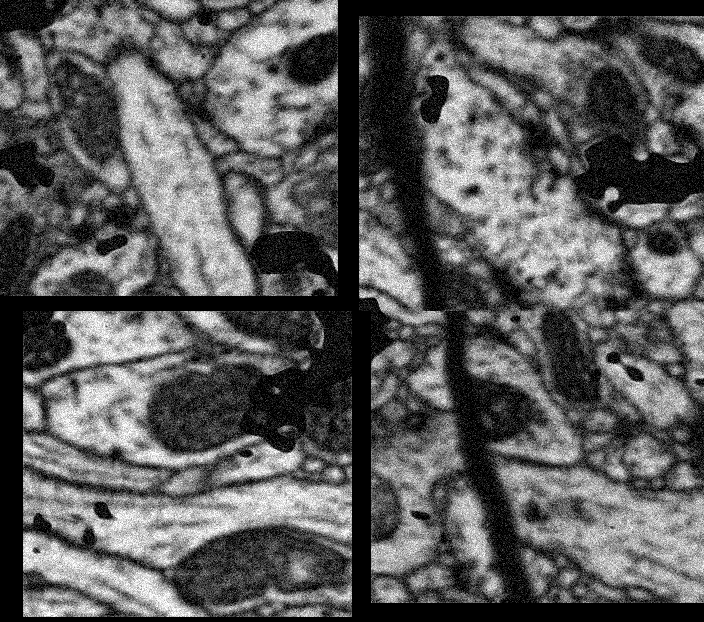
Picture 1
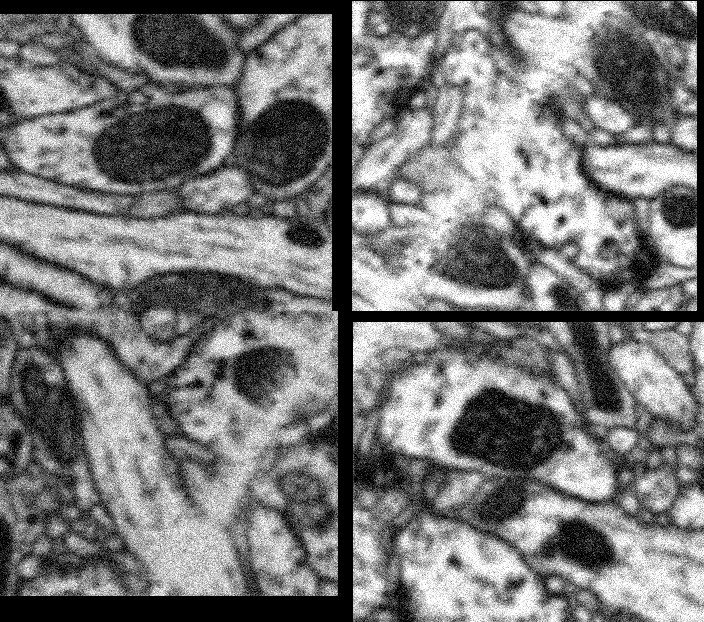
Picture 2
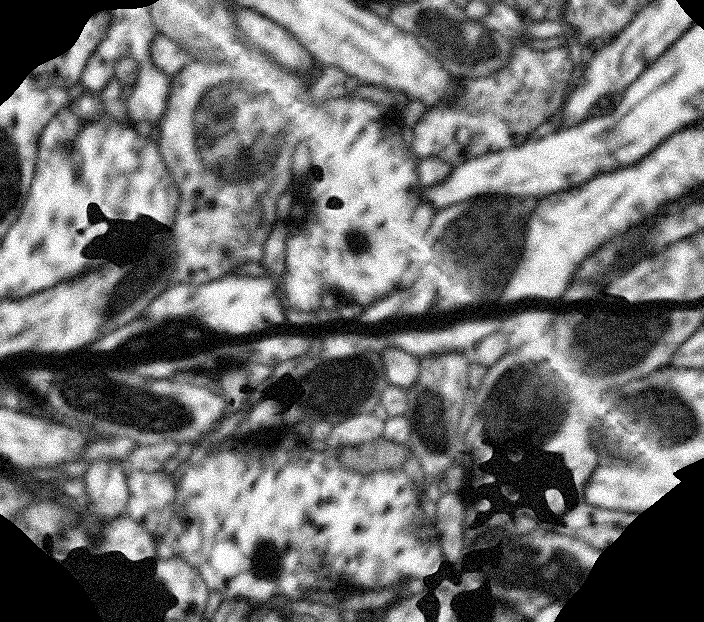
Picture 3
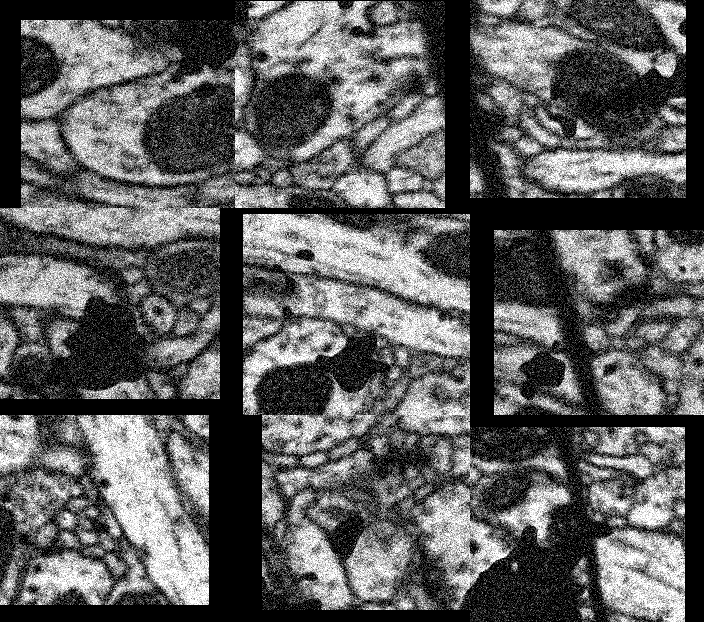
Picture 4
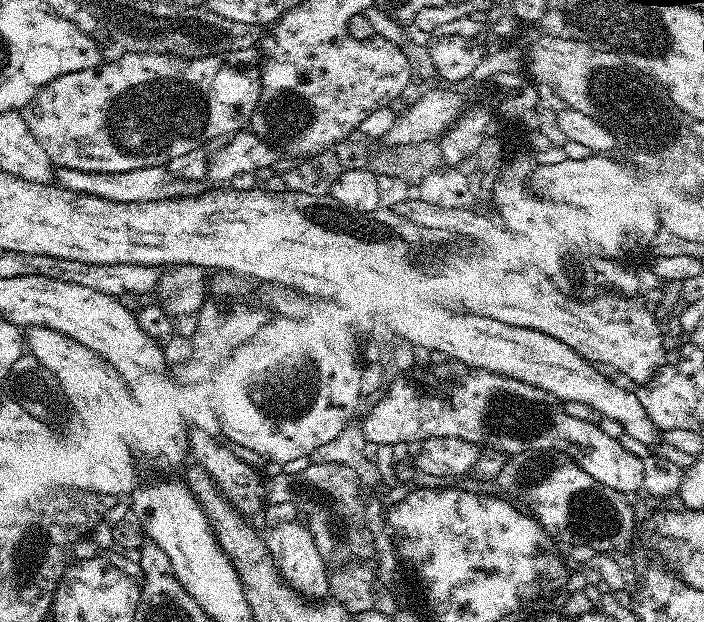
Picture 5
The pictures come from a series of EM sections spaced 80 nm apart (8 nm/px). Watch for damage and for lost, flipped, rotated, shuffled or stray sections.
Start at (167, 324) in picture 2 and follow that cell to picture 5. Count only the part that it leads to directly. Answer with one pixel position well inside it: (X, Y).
(152, 320)

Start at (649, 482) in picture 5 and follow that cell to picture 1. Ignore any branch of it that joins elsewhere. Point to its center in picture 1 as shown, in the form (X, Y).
(648, 459)

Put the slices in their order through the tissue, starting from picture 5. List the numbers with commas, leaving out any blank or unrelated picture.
5, 4, 2, 1, 3

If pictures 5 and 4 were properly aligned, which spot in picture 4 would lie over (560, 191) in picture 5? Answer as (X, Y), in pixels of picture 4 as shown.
(526, 180)

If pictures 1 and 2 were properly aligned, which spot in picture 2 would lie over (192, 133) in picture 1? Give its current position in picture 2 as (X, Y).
(157, 445)

